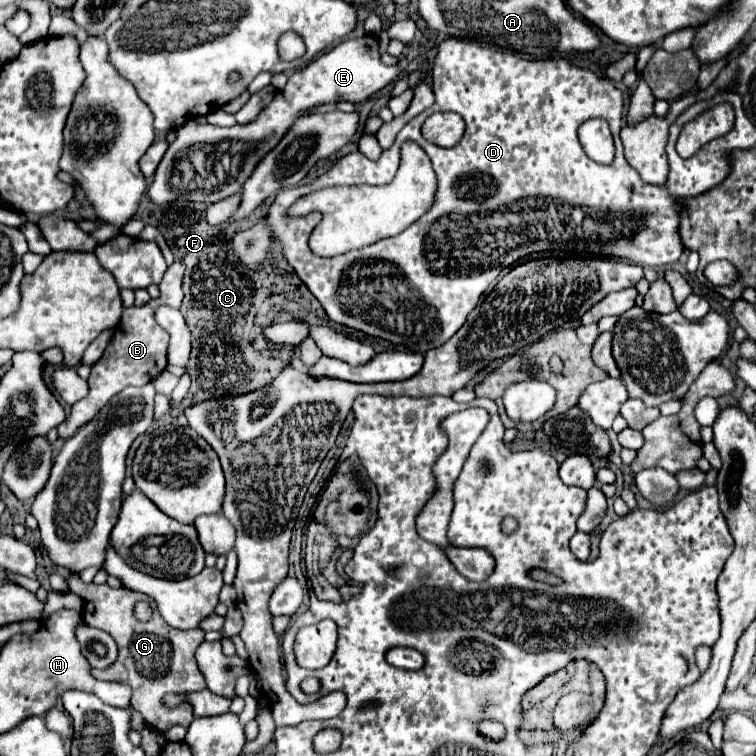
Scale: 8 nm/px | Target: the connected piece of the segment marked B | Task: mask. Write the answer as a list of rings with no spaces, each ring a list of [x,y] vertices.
[[[173,262],[161,284],[159,292],[161,296],[155,300],[149,300],[145,306],[131,306],[123,310],[123,320],[121,324],[113,330],[113,336],[103,352],[103,356],[93,364],[91,374],[89,374],[89,394],[73,404],[71,414],[63,424],[57,426],[59,438],[71,438],[79,426],[89,422],[115,394],[119,394],[125,386],[145,386],[151,380],[155,380],[165,368],[167,368],[167,350],[169,350],[169,334],[155,322],[155,310],[163,304],[179,308],[183,302],[183,262]]]

